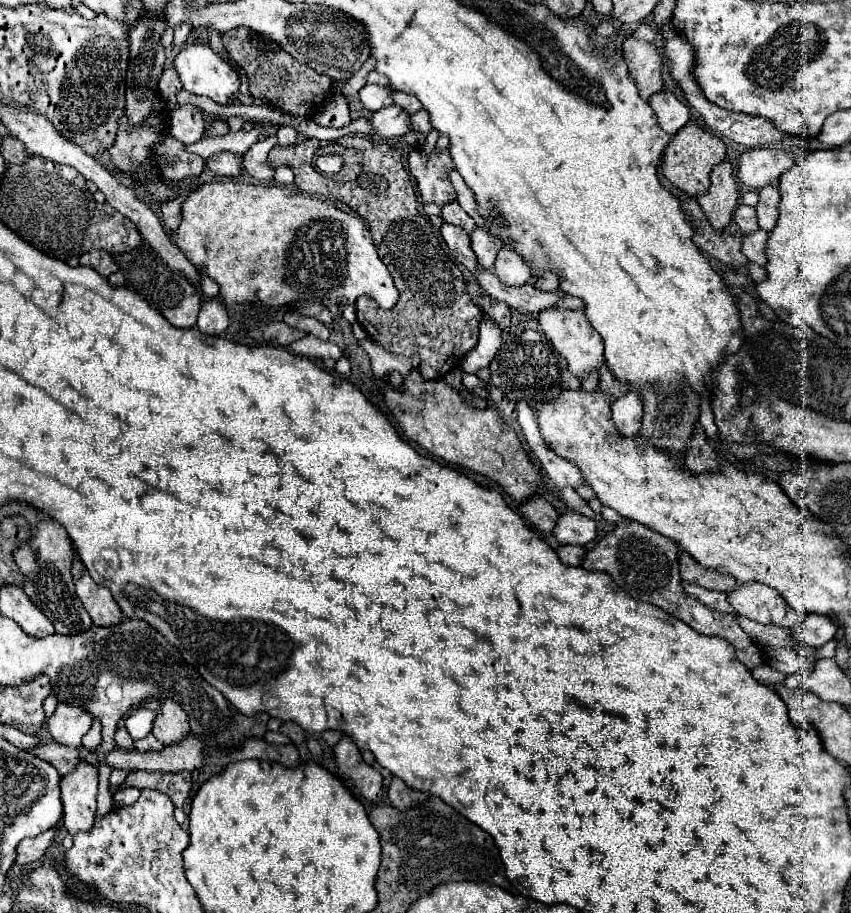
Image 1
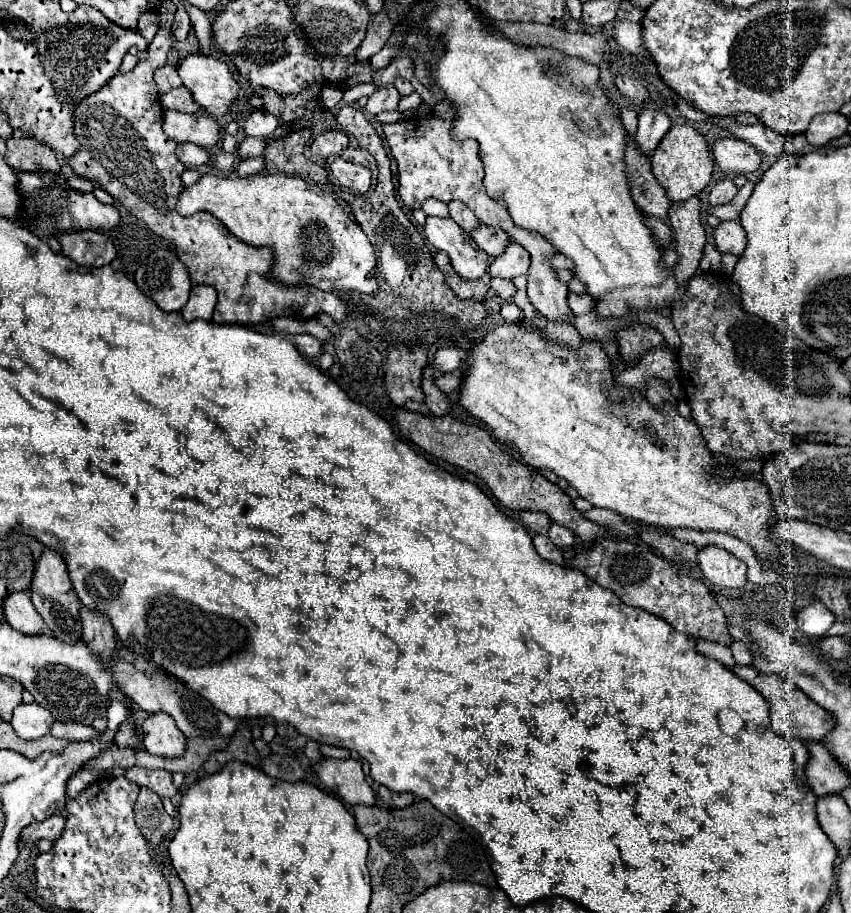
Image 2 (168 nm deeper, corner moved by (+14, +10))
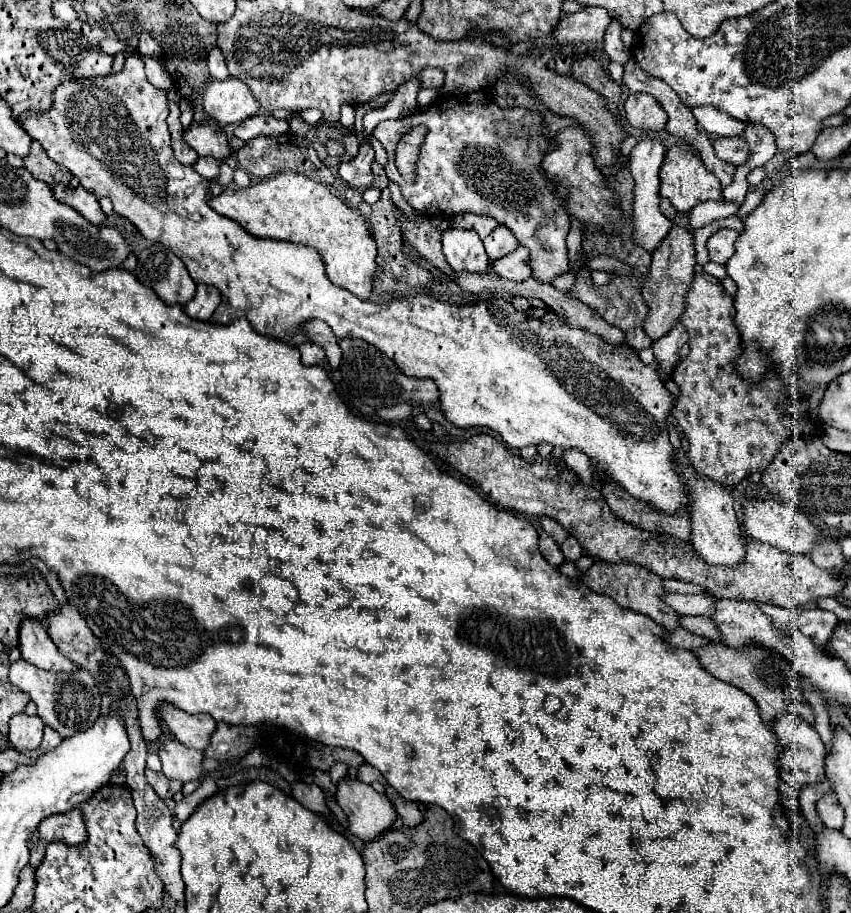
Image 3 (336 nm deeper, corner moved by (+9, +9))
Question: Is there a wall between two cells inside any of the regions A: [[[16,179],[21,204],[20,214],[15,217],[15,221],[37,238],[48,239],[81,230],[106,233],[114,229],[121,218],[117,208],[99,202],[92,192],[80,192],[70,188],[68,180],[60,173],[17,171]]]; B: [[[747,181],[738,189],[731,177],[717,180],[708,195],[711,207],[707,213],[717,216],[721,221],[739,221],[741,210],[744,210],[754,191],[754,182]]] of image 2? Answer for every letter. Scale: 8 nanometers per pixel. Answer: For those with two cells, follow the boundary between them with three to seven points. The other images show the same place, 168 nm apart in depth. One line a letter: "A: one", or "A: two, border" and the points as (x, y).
A: one
B: two, border (739, 189), (733, 198), (725, 204), (711, 207)

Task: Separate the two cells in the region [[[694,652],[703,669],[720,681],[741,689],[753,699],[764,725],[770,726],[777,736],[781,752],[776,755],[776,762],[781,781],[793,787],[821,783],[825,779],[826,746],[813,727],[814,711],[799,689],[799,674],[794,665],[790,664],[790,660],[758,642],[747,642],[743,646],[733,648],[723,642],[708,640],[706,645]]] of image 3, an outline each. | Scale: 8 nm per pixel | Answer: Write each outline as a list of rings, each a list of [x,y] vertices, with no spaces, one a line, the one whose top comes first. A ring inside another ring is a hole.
[[[708,640],[706,645],[694,652],[703,669],[720,681],[741,689],[753,699],[765,726],[772,726],[773,720],[784,714],[801,717],[809,725],[814,725],[814,711],[799,689],[798,672],[795,671],[794,665],[790,664],[790,660],[786,660],[786,657],[775,650],[764,647],[758,642],[747,642],[743,646],[733,648],[723,642]]]
[[[784,714],[773,720],[771,731],[777,736],[777,744],[781,752],[776,755],[776,762],[779,766],[779,777],[787,785],[808,786],[818,784],[824,780],[825,769],[824,759],[826,756],[826,746],[819,738],[816,729],[802,720],[801,717]]]

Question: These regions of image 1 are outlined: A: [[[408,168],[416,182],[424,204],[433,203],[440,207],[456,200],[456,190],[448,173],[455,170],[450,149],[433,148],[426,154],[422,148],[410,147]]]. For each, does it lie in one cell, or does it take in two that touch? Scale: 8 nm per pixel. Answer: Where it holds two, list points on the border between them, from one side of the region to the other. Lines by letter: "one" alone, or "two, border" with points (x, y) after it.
A: one

